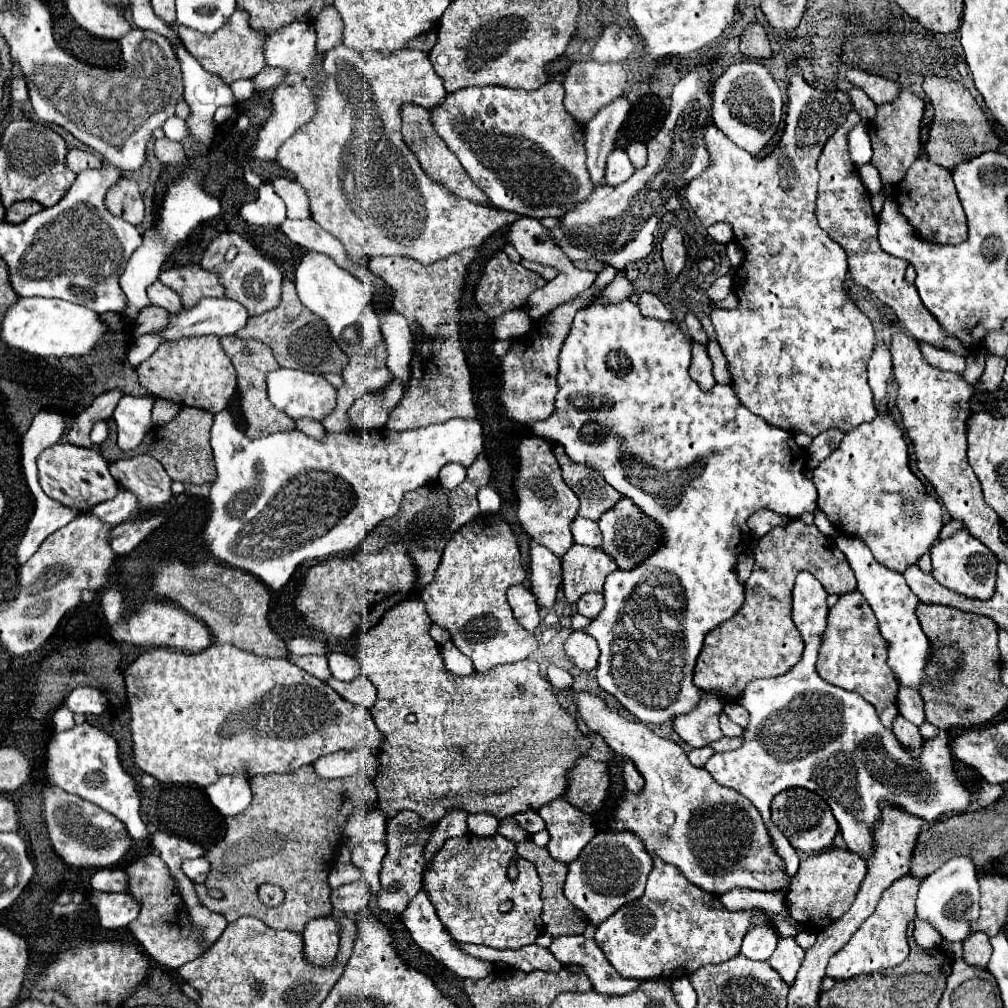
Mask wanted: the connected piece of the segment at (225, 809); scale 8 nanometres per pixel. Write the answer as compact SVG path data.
M223 776L207 786L207 796L221 816L237 816L251 804L251 788L243 776Z

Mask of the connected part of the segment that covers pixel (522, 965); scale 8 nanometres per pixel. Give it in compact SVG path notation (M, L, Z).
M455 943L469 952L471 956L489 960L489 962L505 962L511 968L517 970L543 970L543 972L559 972L563 968L563 964L557 962L557 958L553 958L553 954L539 946L539 944L531 944L531 946L523 946L519 952L513 950L491 950L487 946L473 946L473 944Z

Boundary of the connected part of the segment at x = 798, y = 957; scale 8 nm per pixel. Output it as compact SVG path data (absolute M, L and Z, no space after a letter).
M779 938L777 950L769 958L769 964L791 986L795 982L795 976L803 962L803 956L805 956L805 950L795 942L795 938Z

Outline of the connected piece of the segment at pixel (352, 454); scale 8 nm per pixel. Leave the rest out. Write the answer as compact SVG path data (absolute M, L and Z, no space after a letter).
M227 408L213 416L211 448L217 478L209 494L211 518L203 528L203 542L215 560L253 574L273 590L285 586L295 568L303 562L339 554L359 554L365 536L383 520L397 514L405 492L435 482L439 470L449 462L463 464L465 468L471 466L483 450L481 424L477 420L467 422L459 418L405 432L391 432L385 428L365 432L325 432L321 440L315 440L299 430L283 430L255 440L235 424L235 418Z

